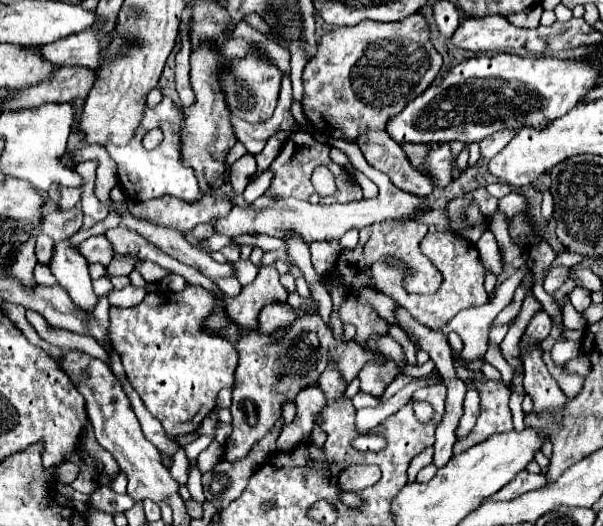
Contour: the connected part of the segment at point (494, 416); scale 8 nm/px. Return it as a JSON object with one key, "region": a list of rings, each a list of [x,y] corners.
{"region":[[[487,380],[485,384],[475,382],[475,386],[479,386],[483,410],[477,418],[473,432],[463,442],[457,442],[457,446],[453,450],[455,454],[483,442],[485,438],[489,438],[495,432],[507,432],[507,430],[513,428],[511,412],[509,412],[511,390],[505,384],[499,384],[499,382],[493,382],[493,380]]]}

